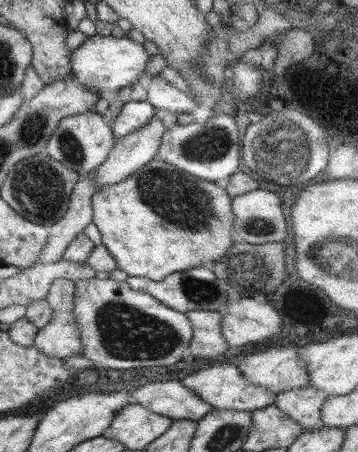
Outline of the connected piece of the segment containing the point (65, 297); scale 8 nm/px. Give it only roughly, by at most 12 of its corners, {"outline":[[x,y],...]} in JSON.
{"outline":[[51,282],[45,299],[51,321],[33,347],[47,357],[79,356],[73,319],[74,283]]}

